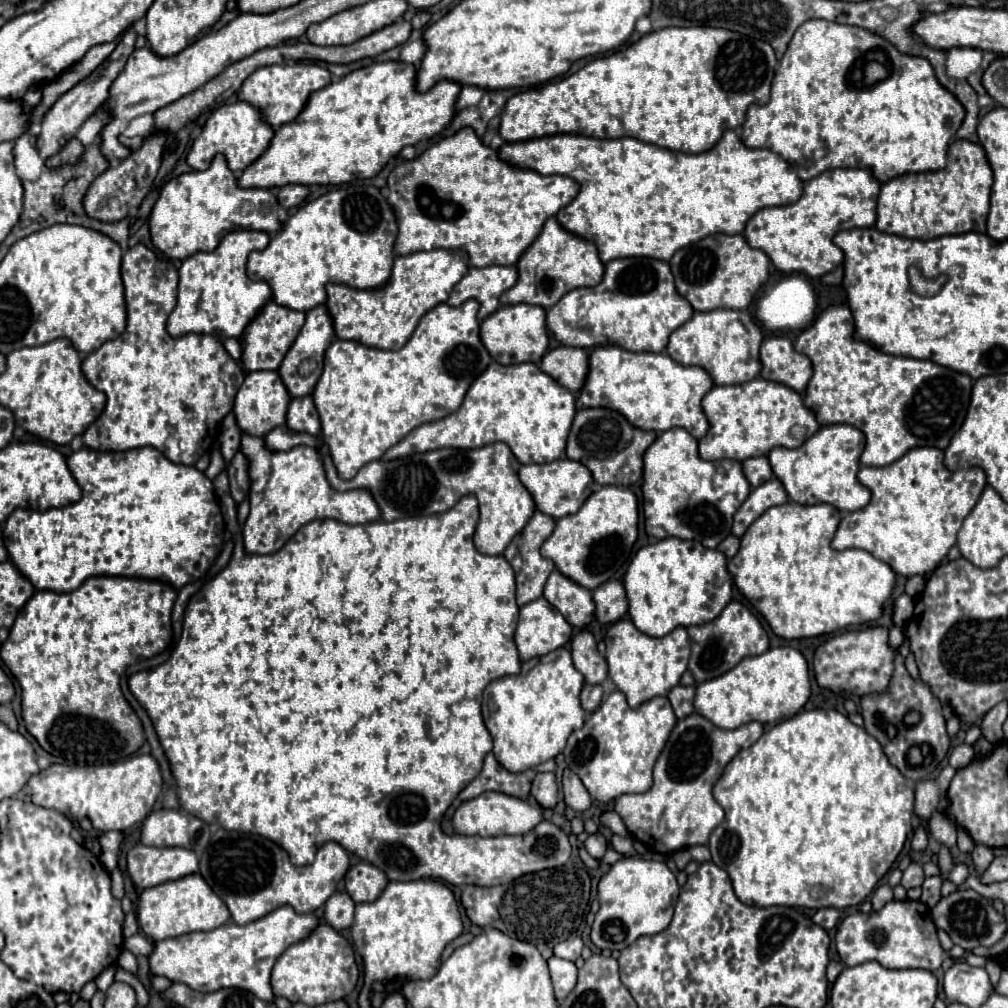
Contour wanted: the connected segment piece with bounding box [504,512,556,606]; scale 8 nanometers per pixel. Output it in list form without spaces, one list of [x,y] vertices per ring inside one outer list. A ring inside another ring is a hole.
[[[534,512],[530,522],[524,526],[524,530],[504,550],[504,558],[512,564],[512,568],[516,572],[516,602],[518,602],[518,606],[524,606],[524,604],[540,598],[544,584],[546,584],[550,572],[554,570],[554,562],[542,558],[542,554],[540,554],[540,546],[554,532],[554,526],[556,526],[556,520],[552,516]]]

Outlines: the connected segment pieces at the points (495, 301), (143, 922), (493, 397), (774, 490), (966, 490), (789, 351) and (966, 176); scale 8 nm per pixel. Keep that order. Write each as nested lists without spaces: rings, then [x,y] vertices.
[[[484,266],[470,268],[468,274],[452,288],[448,304],[460,306],[474,298],[480,302],[478,320],[482,322],[500,306],[500,294],[512,288],[518,280],[516,266]]]
[[[190,874],[180,880],[170,880],[152,888],[146,888],[138,904],[138,924],[142,932],[152,940],[176,938],[190,932],[214,930],[230,920],[226,904],[212,892],[200,874]]]
[[[492,362],[468,388],[462,406],[454,414],[414,428],[404,440],[392,446],[382,460],[396,460],[450,446],[470,450],[492,442],[506,442],[520,464],[554,462],[566,448],[574,414],[576,396],[542,372],[538,364],[502,366]]]
[[[772,478],[768,482],[764,482],[762,486],[754,488],[750,492],[750,496],[746,498],[746,502],[740,506],[740,510],[734,514],[734,526],[732,526],[732,534],[734,536],[742,536],[748,526],[760,518],[768,508],[778,506],[788,502],[788,494],[782,486],[782,482],[778,478]]]
[[[930,446],[912,448],[888,466],[862,466],[858,480],[872,492],[872,500],[868,506],[842,516],[832,548],[862,548],[902,576],[924,576],[936,570],[956,544],[962,520],[976,506],[986,486],[984,470],[950,472],[944,466],[944,452]]]
[[[768,336],[760,348],[762,378],[772,382],[784,382],[792,390],[804,394],[812,378],[812,362],[808,356],[796,352],[794,344],[786,336]]]
[[[956,140],[948,148],[948,166],[936,172],[904,174],[882,184],[876,228],[888,234],[932,240],[938,236],[986,232],[992,168],[980,144]]]

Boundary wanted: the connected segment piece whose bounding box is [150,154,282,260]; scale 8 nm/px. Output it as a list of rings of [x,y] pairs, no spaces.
[[[218,154],[208,170],[182,174],[178,178],[172,178],[162,188],[150,214],[150,236],[154,246],[160,252],[164,252],[170,258],[184,260],[196,252],[212,252],[222,242],[222,238],[234,230],[262,230],[262,232],[274,234],[282,226],[278,218],[278,210],[280,210],[280,204],[276,194],[272,194],[266,188],[240,188],[234,172],[228,170],[226,158]]]

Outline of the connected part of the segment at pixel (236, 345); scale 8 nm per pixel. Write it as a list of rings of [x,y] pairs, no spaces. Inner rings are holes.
[[[226,338],[221,342],[226,351],[232,356],[232,358],[241,364],[242,346],[240,341],[235,338]]]

